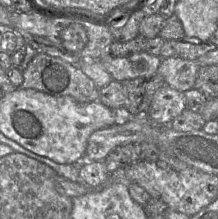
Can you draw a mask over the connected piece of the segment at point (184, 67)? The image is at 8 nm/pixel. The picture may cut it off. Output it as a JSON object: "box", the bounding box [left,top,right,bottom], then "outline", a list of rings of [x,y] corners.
{"box":[157,56,199,93],"outline":[[[174,56],[162,58],[157,73],[163,77],[166,85],[184,93],[194,88],[199,69],[196,61]]]}

